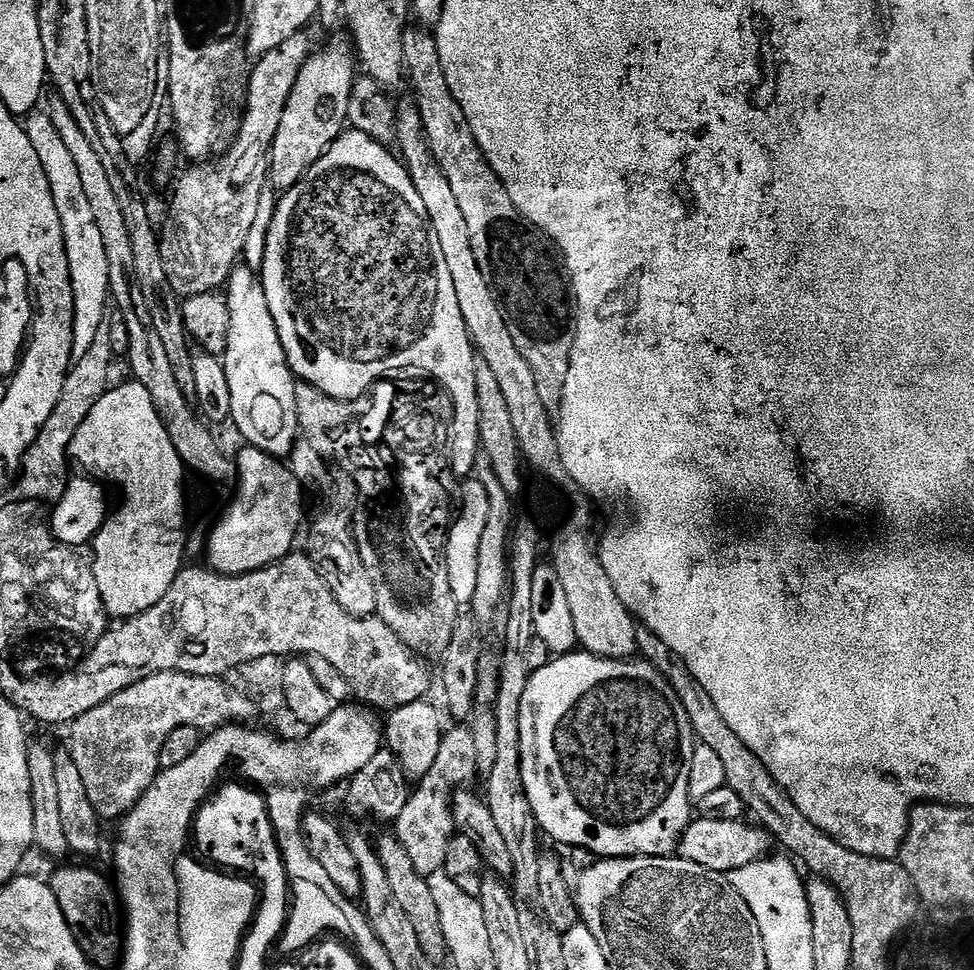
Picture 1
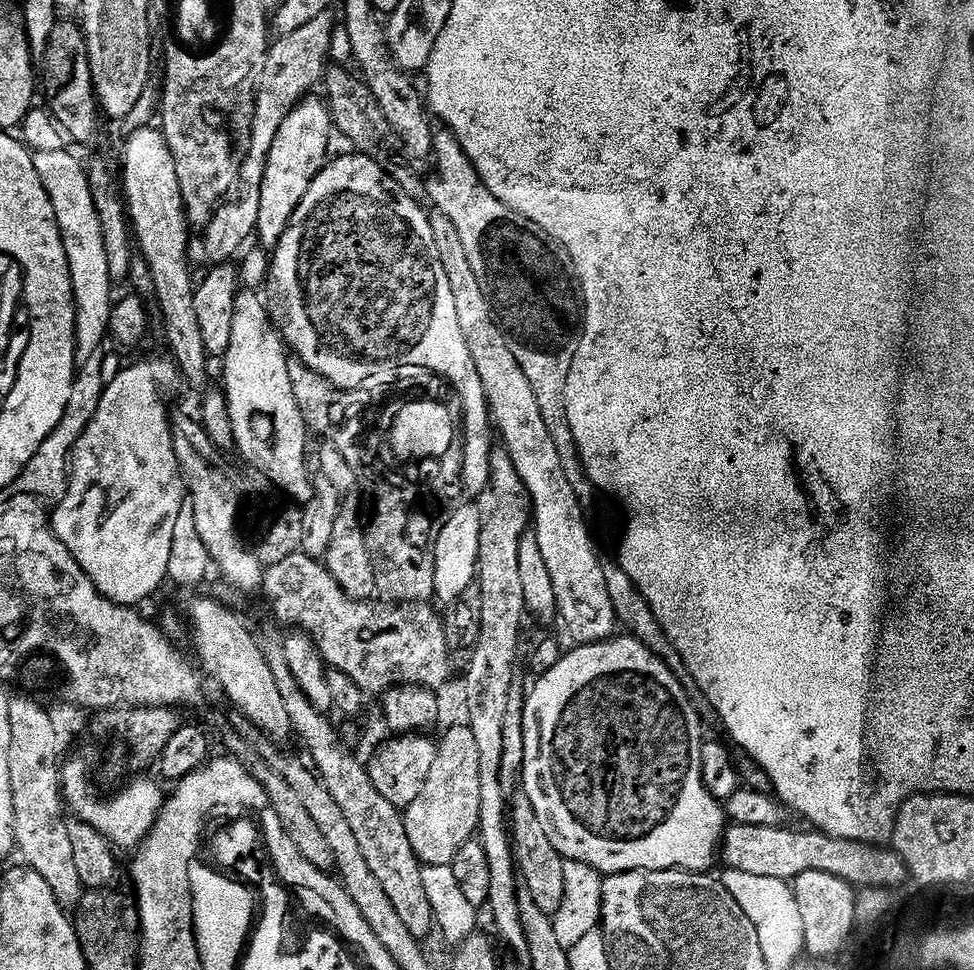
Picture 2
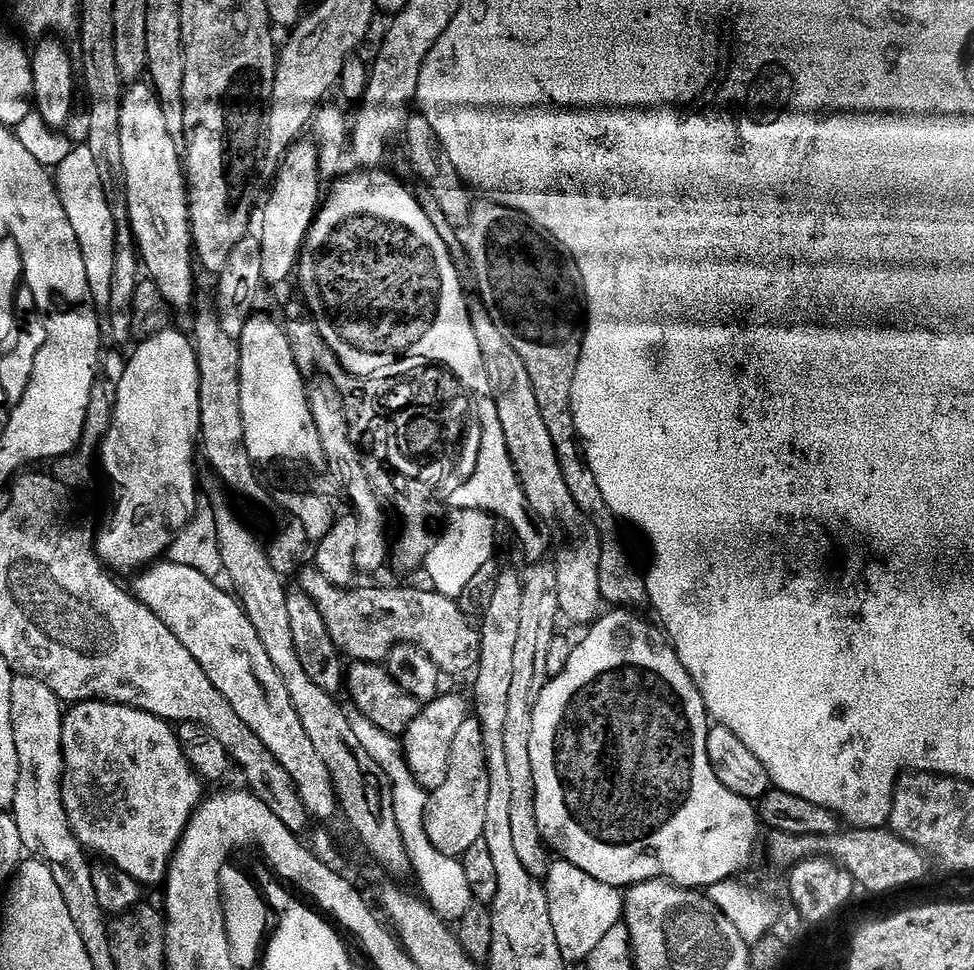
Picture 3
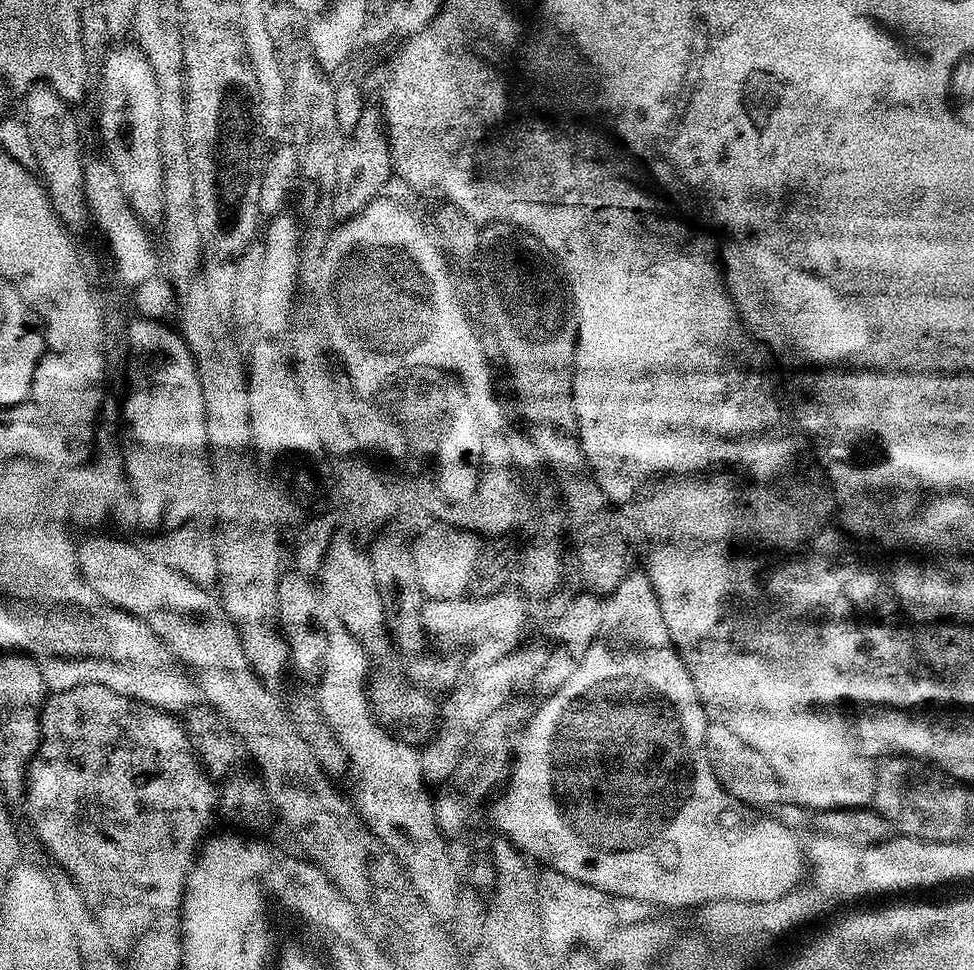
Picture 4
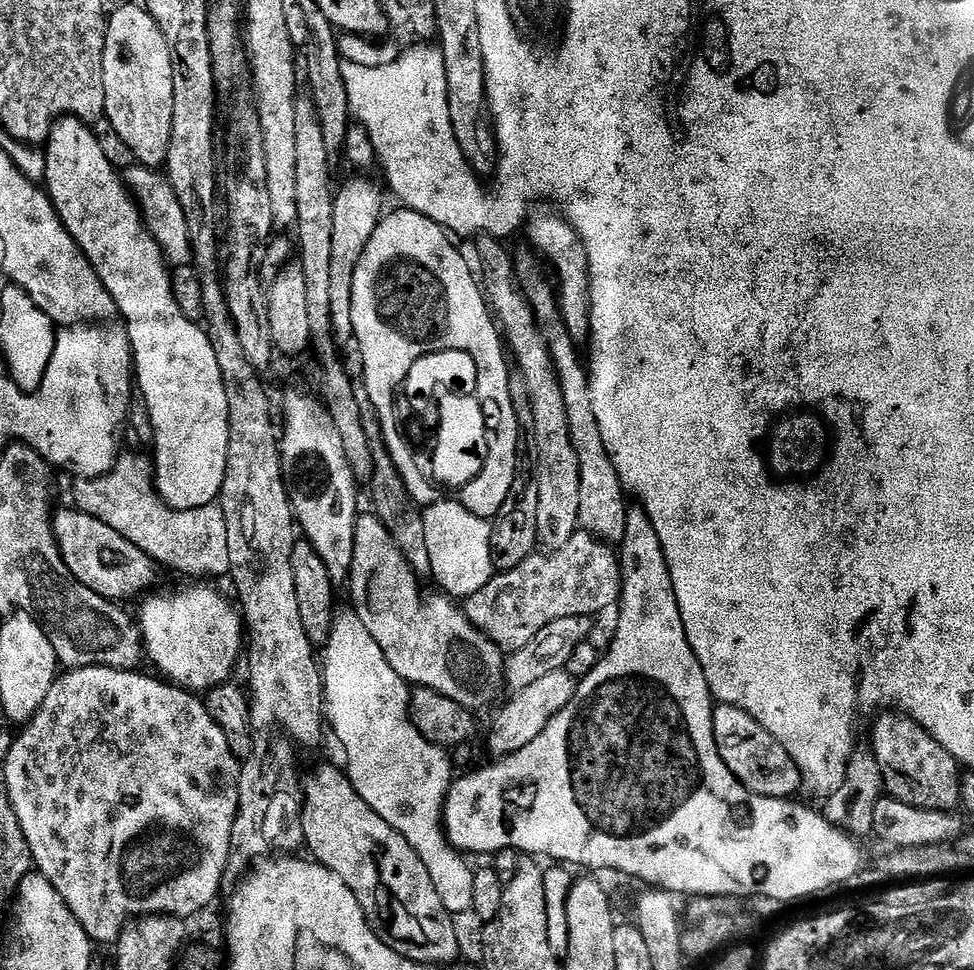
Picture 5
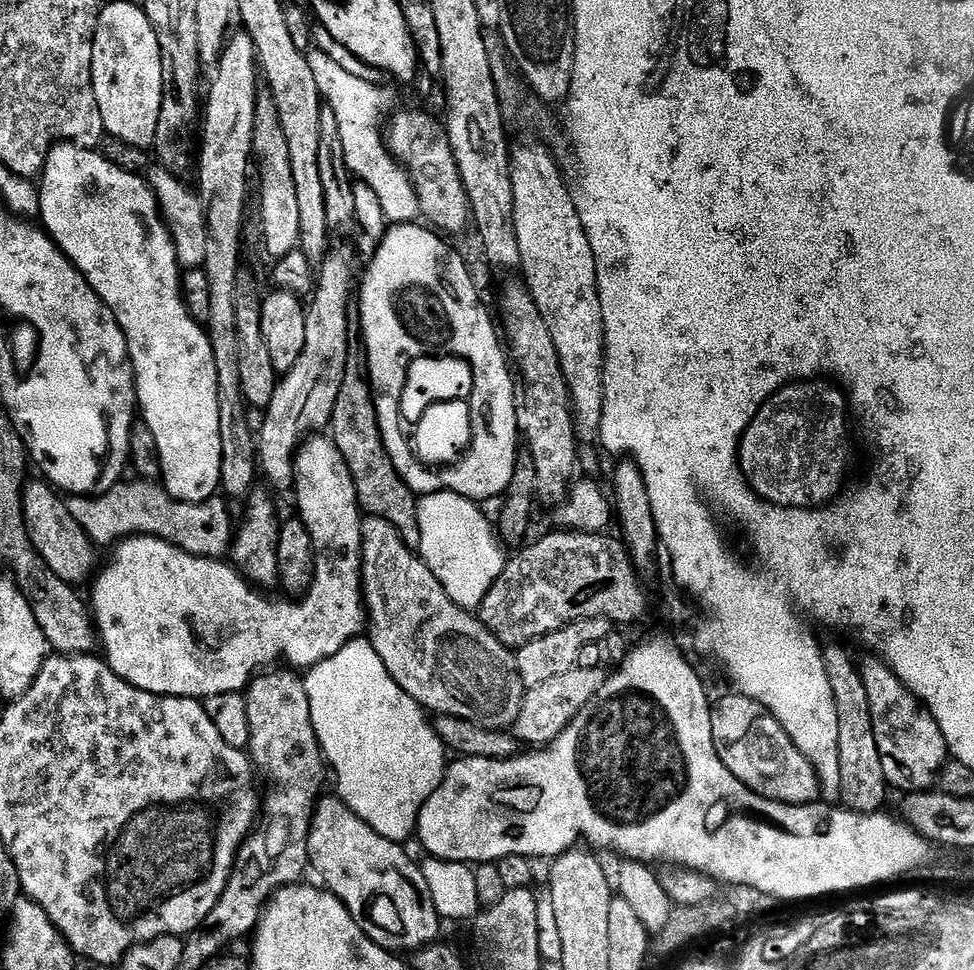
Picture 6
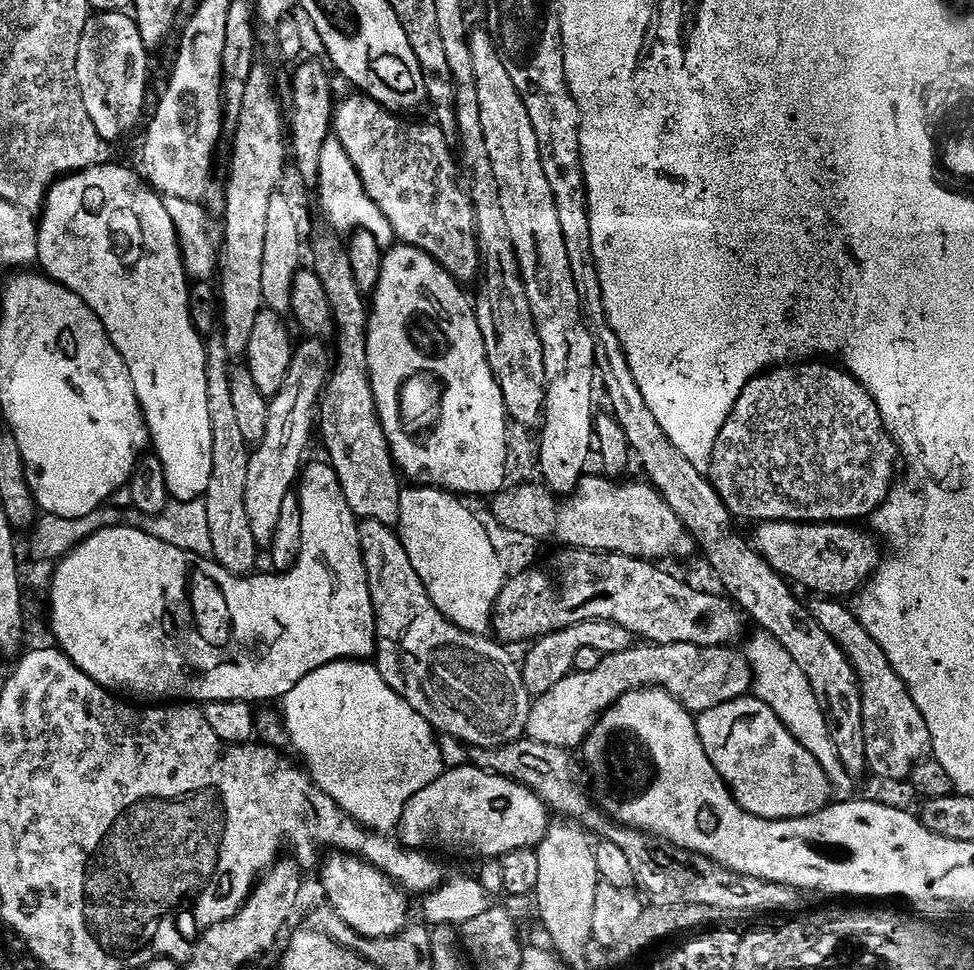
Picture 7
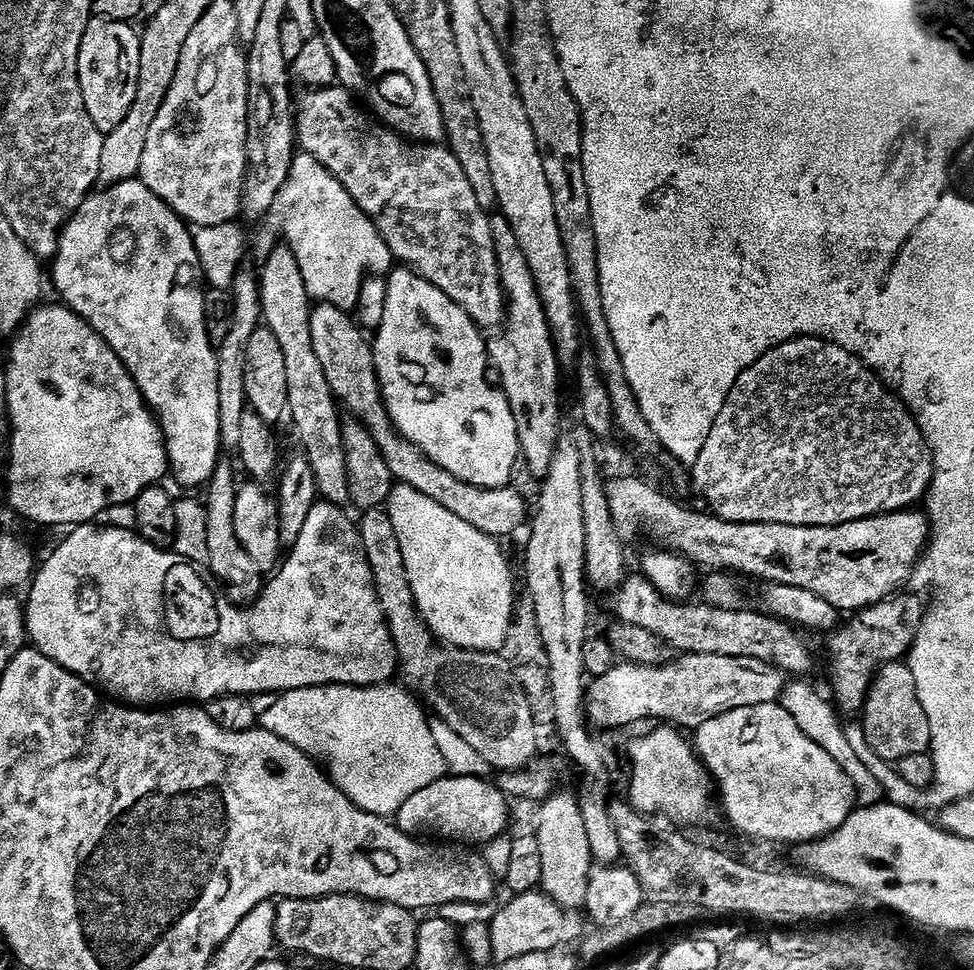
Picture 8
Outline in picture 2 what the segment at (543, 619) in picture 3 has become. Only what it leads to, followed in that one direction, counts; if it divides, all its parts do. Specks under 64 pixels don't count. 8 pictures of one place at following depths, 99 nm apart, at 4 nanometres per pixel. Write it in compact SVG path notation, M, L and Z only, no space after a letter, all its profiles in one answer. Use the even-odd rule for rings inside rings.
M523 790L517 791L510 800L511 833L517 865L522 875L524 886L534 897L534 902L546 911L555 915L564 898L564 862L560 851L554 846L551 833L534 810L533 803Z

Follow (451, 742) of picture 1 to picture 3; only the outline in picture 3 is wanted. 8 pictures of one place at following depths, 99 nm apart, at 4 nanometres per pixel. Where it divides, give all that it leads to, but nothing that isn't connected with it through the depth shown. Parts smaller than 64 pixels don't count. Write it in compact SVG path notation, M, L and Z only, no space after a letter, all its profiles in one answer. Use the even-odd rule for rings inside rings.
M474 718L458 726L450 746L446 780L442 786L431 789L429 800L422 812L422 831L442 854L462 858L474 842L483 840L482 826L486 819L488 797L488 767L484 761L484 739L480 723Z

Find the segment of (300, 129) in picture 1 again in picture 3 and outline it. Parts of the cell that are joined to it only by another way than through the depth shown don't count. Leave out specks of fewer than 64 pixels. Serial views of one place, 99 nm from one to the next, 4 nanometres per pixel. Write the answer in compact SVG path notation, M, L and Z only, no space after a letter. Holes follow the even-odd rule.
M301 138L289 144L283 156L284 161L276 172L276 181L268 192L268 201L260 212L258 239L262 254L262 278L268 286L293 279L300 245L304 243L305 234L310 231L310 221L317 211L321 195L319 186L322 177L317 145L311 139Z

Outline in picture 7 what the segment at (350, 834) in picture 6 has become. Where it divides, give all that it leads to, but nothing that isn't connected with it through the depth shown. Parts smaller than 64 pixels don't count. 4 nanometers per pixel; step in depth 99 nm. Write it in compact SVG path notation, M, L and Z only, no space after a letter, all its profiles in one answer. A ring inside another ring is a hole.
M332 854L323 861L319 872L324 896L332 900L330 908L358 935L368 936L370 939L386 938L399 934L409 925L409 893L395 880L391 880L385 872L378 871L373 864L367 864L359 856Z

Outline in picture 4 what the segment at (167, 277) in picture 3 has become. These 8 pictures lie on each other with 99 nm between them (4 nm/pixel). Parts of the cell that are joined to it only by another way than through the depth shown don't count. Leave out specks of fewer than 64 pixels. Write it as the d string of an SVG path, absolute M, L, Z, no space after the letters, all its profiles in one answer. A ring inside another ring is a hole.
M135 47L132 48L124 48L121 52L112 50L107 53L106 59L108 58L108 61L104 64L104 85L100 88L100 132L104 135L105 142L108 143L107 159L120 176L120 181L122 186L125 187L125 192L129 196L132 208L143 221L151 222L151 220L156 220L156 222L160 222L164 219L164 167L162 166L162 150L160 149L160 95L158 94L158 82L156 81L154 70L150 66L150 62L145 58L144 53Z

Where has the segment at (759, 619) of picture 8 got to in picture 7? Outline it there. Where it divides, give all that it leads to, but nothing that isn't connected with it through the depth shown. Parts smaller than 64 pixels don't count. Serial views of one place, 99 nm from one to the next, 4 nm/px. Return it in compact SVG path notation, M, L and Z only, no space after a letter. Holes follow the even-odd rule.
M565 551L564 561L560 564L561 588L539 567L517 577L507 577L504 588L498 594L492 611L491 631L497 641L505 645L535 642L551 632L571 628L587 620L613 620L633 637L654 644L693 644L703 648L723 648L731 645L731 640L740 636L740 627L746 624L745 617L731 600L712 592L699 592L688 584L683 584L676 576L663 572L663 567L650 560L639 560L633 556L620 556L617 552Z

